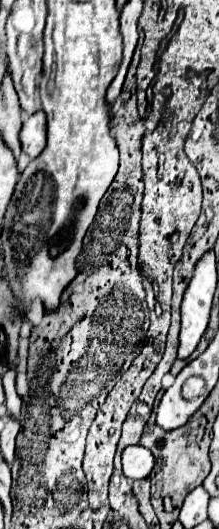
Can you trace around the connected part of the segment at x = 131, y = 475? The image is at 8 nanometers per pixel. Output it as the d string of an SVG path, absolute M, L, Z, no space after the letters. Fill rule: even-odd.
M131 445L131 447L125 447L125 451L121 455L121 463L123 463L123 475L129 481L137 481L151 473L155 459L147 447Z

